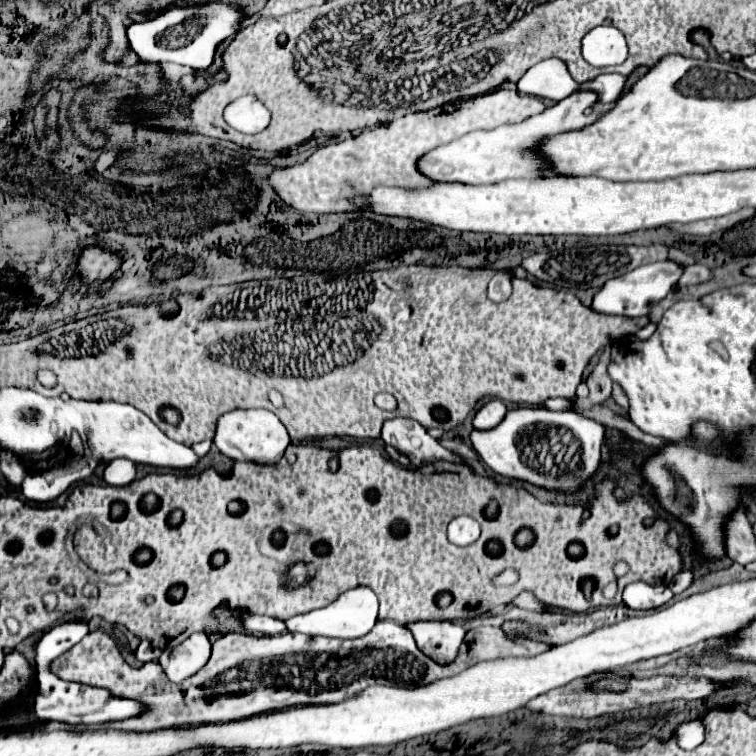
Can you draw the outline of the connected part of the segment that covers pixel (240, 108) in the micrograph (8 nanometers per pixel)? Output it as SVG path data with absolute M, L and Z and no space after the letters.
M243 95L227 105L225 121L237 131L255 135L267 129L271 123L271 111L255 95Z

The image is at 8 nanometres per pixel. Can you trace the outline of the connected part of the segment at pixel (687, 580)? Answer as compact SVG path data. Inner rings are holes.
M685 569L685 571L679 571L673 585L669 585L673 589L673 593L683 593L685 589L689 589L695 581L695 569Z

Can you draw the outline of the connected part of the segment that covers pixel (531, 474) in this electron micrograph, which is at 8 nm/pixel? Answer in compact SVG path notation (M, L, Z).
M525 407L509 411L505 421L491 431L473 429L471 443L481 461L497 475L571 495L581 491L581 485L591 481L599 471L603 437L605 425L575 411Z

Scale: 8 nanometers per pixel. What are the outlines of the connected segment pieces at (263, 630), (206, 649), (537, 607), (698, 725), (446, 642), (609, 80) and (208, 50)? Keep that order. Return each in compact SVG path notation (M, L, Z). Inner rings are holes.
M243 611L239 615L239 619L241 619L241 625L255 635L279 635L287 629L285 623L279 621L279 619L273 619L273 617L267 617L267 615L255 615L255 613L249 613L249 611Z
M195 632L173 649L167 649L159 663L173 683L183 683L187 677L195 675L205 667L211 657L212 644L202 632Z
M531 591L527 593L521 593L521 595L517 595L515 599L513 599L513 605L515 607L521 607L521 609L527 609L527 611L535 611L535 613L541 613L541 611L547 611L549 607L539 599L539 597L535 597Z
M701 719L681 723L675 729L675 733L679 735L679 745L683 749L695 749L703 741L703 723L701 723Z
M417 621L407 625L417 641L417 647L435 663L449 665L459 657L465 639L459 621Z
M611 73L611 75L599 75L597 81L603 85L603 91L599 93L599 101L601 103L613 103L619 99L621 89L625 85L625 77L619 73Z
M203 3L203 5L169 5L157 17L133 23L127 29L129 45L139 55L139 59L149 63L161 63L161 61L175 61L179 65L189 65L195 69L207 69L213 59L217 47L233 39L241 29L243 21L247 19L245 9L235 3ZM181 47L181 49L179 49Z

